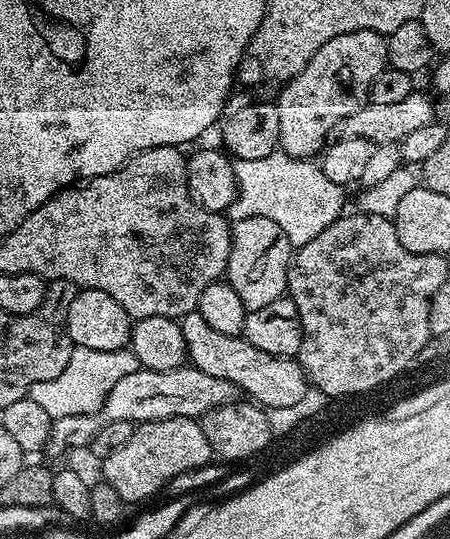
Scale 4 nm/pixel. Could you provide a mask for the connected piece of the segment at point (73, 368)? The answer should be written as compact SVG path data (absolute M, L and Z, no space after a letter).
M74 346L64 372L60 372L56 380L44 380L36 384L28 397L36 400L36 404L40 404L40 408L44 408L44 412L48 412L52 420L64 416L98 414L112 388L116 388L116 384L124 380L124 376L138 369L140 367L136 356L128 348L116 352L96 352L96 348Z

